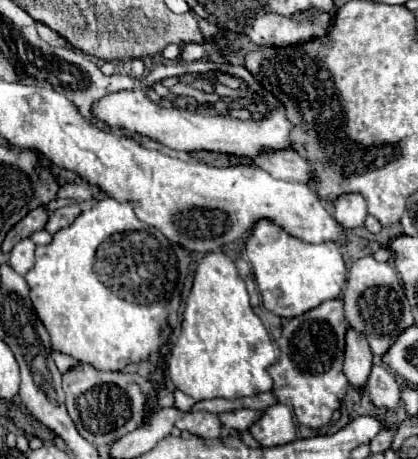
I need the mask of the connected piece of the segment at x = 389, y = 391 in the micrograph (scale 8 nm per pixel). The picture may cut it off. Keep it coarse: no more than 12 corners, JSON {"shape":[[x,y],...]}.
{"shape":[[373,366],[365,390],[377,408],[395,410],[401,386],[385,366]]}

